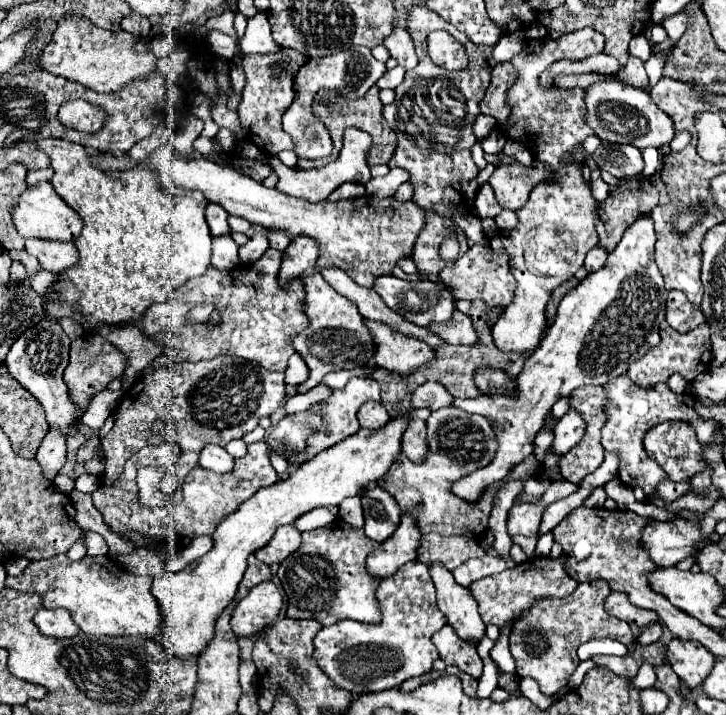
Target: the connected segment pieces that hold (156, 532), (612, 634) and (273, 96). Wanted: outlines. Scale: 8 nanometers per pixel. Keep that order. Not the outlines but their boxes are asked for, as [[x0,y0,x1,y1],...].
[[93,442,277,546],[509,580,635,694],[239,48,307,154]]

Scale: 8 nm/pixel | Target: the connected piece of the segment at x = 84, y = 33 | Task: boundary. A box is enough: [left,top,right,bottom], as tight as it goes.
[37,16,157,92]

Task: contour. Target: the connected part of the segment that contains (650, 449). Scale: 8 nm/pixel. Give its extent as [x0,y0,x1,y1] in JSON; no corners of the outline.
[643,420,707,482]

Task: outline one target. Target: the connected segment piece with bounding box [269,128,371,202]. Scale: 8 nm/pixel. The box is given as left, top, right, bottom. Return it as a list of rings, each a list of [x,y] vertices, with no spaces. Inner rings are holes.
[[[347,128],[345,130],[345,142],[343,142],[343,150],[339,154],[339,158],[335,162],[329,162],[323,168],[311,168],[311,170],[291,170],[285,164],[281,164],[281,160],[277,156],[269,156],[271,166],[279,166],[279,182],[277,188],[283,194],[289,194],[293,198],[301,198],[307,202],[319,202],[325,200],[335,188],[339,188],[345,182],[355,182],[355,184],[367,184],[371,180],[369,174],[369,166],[367,166],[367,152],[371,146],[371,138],[357,130],[357,128]]]

